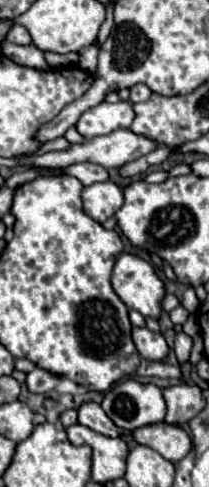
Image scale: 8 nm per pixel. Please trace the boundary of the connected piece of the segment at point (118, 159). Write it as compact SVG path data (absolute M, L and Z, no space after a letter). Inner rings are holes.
M120 129L114 131L106 137L96 137L92 141L84 141L78 145L70 145L68 151L54 151L54 153L46 153L40 157L24 157L20 161L20 165L30 165L30 167L66 167L70 163L78 163L78 161L90 161L90 163L98 163L106 169L112 167L120 167L124 163L130 163L142 155L148 155L150 151L158 149L160 143L154 143L154 139L146 139L146 135L134 135L130 129Z

